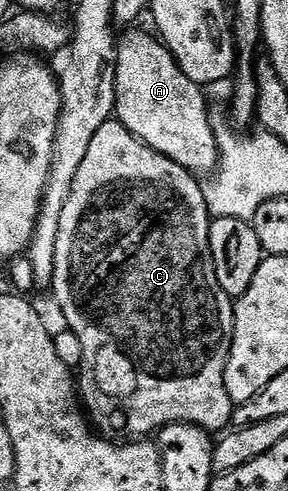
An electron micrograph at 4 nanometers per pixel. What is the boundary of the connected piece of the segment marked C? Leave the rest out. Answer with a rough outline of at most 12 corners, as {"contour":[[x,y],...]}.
{"contour":[[93,135],[51,289],[108,439],[231,425],[194,173]]}

